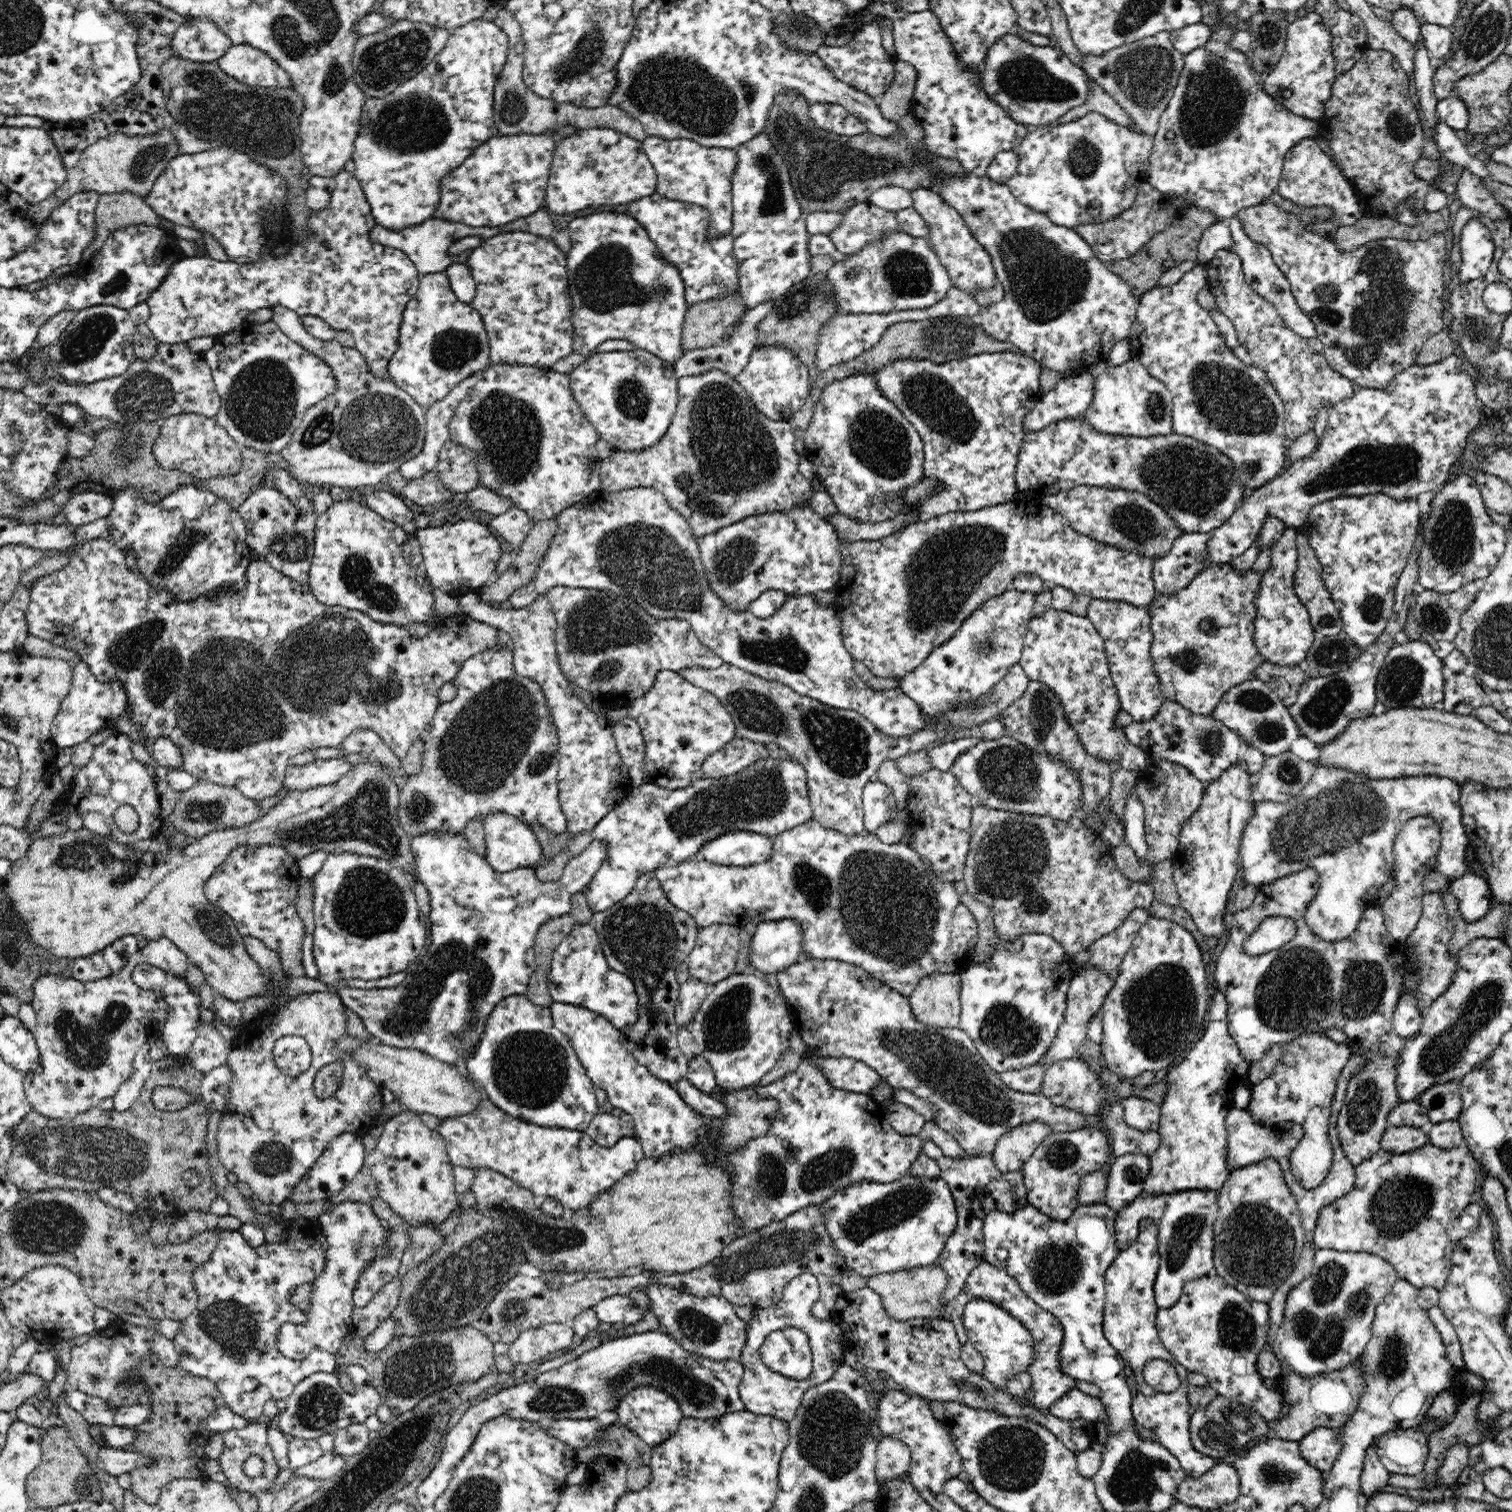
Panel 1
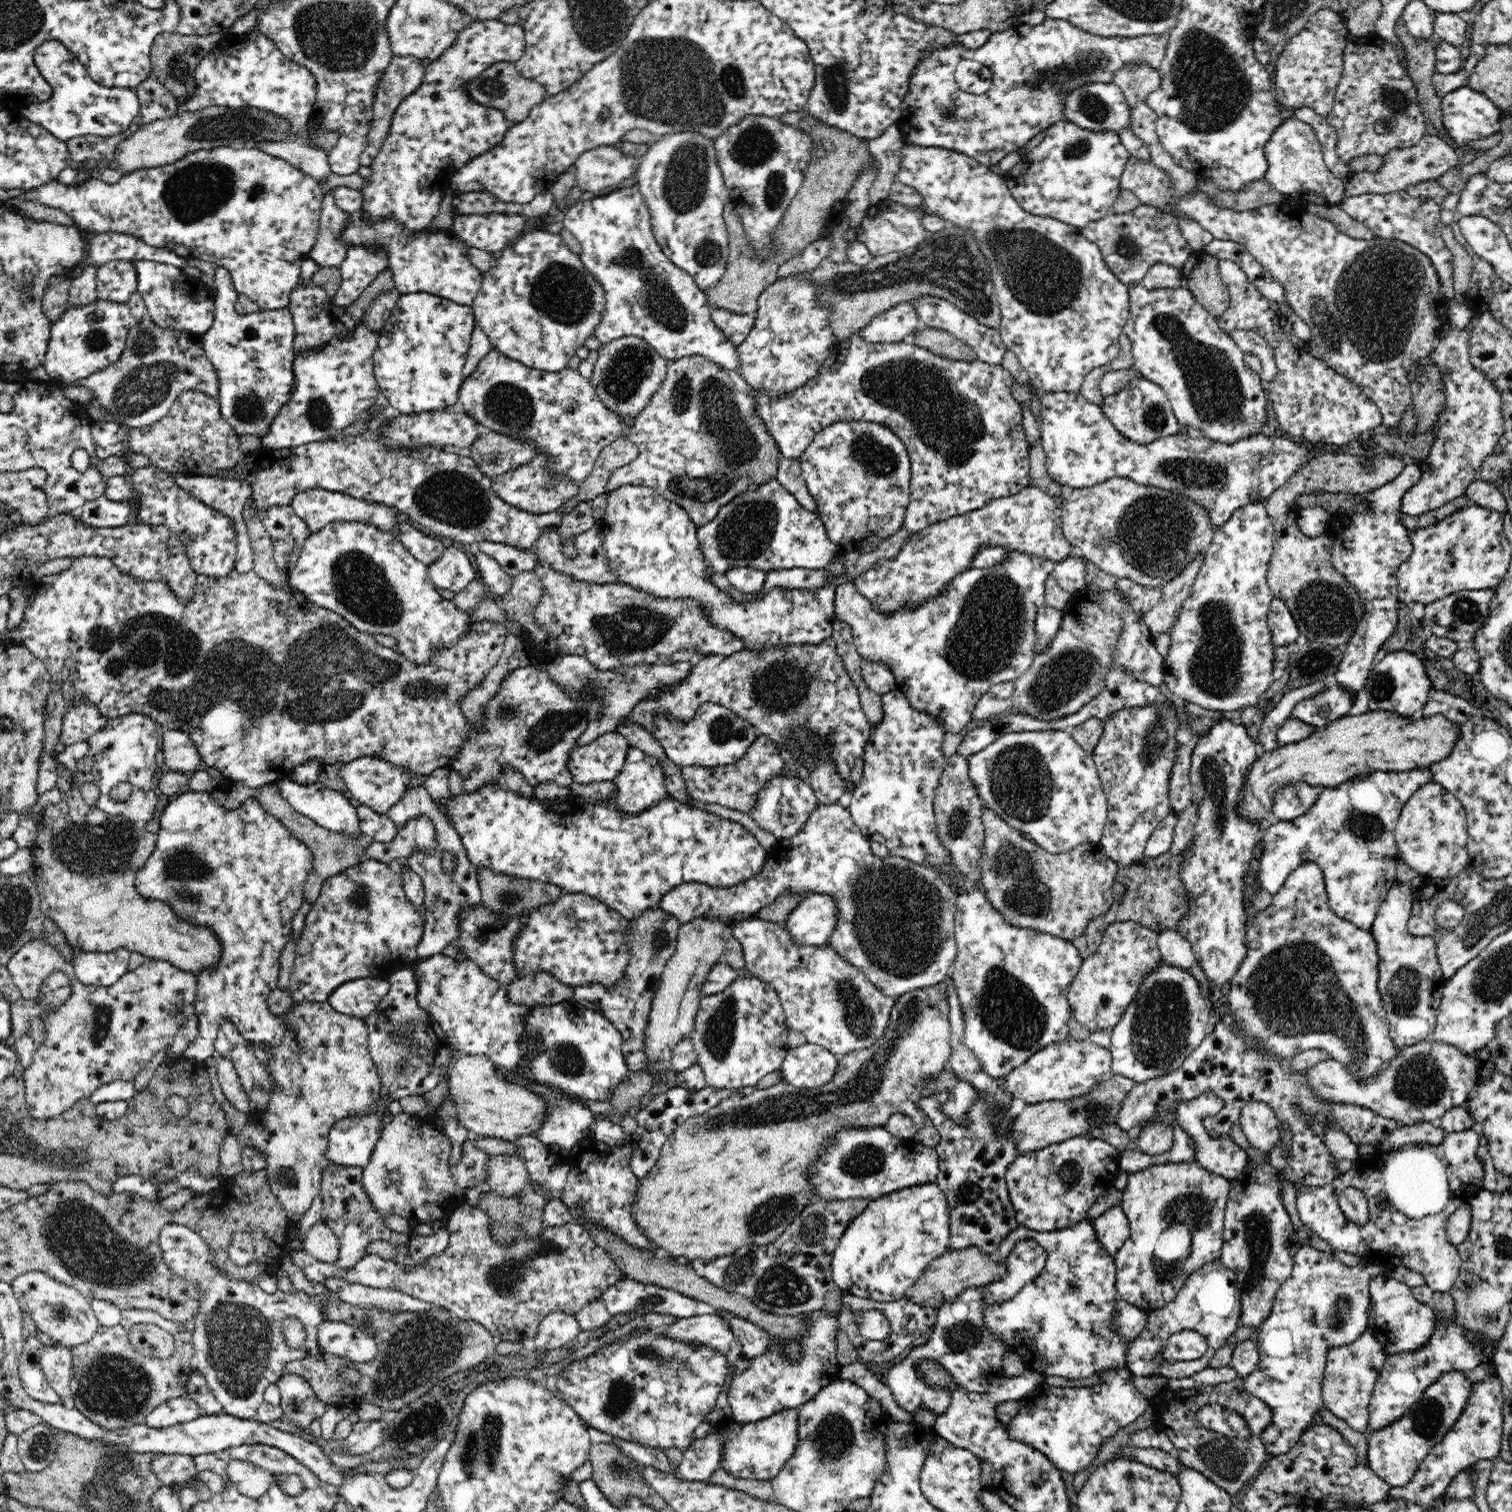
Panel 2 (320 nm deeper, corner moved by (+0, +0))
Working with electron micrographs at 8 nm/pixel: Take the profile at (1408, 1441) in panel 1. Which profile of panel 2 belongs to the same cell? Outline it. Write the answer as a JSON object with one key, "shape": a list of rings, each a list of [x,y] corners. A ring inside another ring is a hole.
{"shape":[[[1463,1372],[1444,1373],[1408,1408],[1402,1418],[1368,1434],[1368,1467],[1391,1487],[1408,1484],[1424,1457],[1428,1457],[1434,1446],[1442,1442],[1446,1433],[1464,1412],[1472,1385],[1473,1382]]]}

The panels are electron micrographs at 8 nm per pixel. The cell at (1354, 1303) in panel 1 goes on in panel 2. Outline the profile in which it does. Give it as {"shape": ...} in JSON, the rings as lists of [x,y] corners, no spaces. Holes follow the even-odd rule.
{"shape":[[[1302,1245],[1294,1258],[1291,1278],[1278,1290],[1268,1318],[1259,1326],[1255,1343],[1259,1349],[1259,1364],[1256,1371],[1244,1377],[1245,1389],[1265,1402],[1272,1411],[1272,1420],[1264,1428],[1261,1438],[1266,1452],[1276,1456],[1288,1452],[1310,1428],[1316,1414],[1325,1408],[1321,1388],[1324,1378],[1325,1359],[1328,1352],[1338,1346],[1354,1342],[1368,1327],[1368,1306],[1370,1306],[1369,1285],[1372,1276],[1386,1276],[1388,1269],[1366,1265],[1362,1268],[1348,1267],[1330,1253]]]}

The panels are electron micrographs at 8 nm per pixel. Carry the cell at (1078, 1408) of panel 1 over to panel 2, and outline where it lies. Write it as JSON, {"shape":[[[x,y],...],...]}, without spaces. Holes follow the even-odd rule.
{"shape":[[[1127,1366],[1098,1370],[1096,1375],[1098,1382],[1090,1386],[1058,1389],[1046,1383],[1045,1380],[1036,1385],[1034,1390],[1028,1392],[1019,1401],[1020,1406],[1016,1415],[1006,1425],[1008,1437],[1040,1451],[1060,1472],[1075,1475],[1081,1470],[1086,1470],[1096,1459],[1100,1446],[1104,1442],[1108,1442],[1120,1428],[1132,1424],[1138,1416],[1142,1416],[1146,1412],[1150,1400],[1134,1387],[1134,1374]]]}

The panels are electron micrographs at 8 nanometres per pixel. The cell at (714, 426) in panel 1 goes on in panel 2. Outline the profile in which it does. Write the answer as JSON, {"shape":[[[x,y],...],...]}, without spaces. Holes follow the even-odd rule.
{"shape":[[[692,355],[668,361],[664,382],[635,418],[631,429],[624,434],[638,445],[638,456],[630,464],[611,472],[606,485],[607,493],[622,484],[648,486],[661,497],[681,506],[693,524],[704,526],[718,514],[720,506],[730,502],[740,492],[754,490],[776,474],[776,460],[780,453],[764,423],[752,415],[755,405],[753,396],[751,386],[740,372],[722,368],[709,358]]]}

